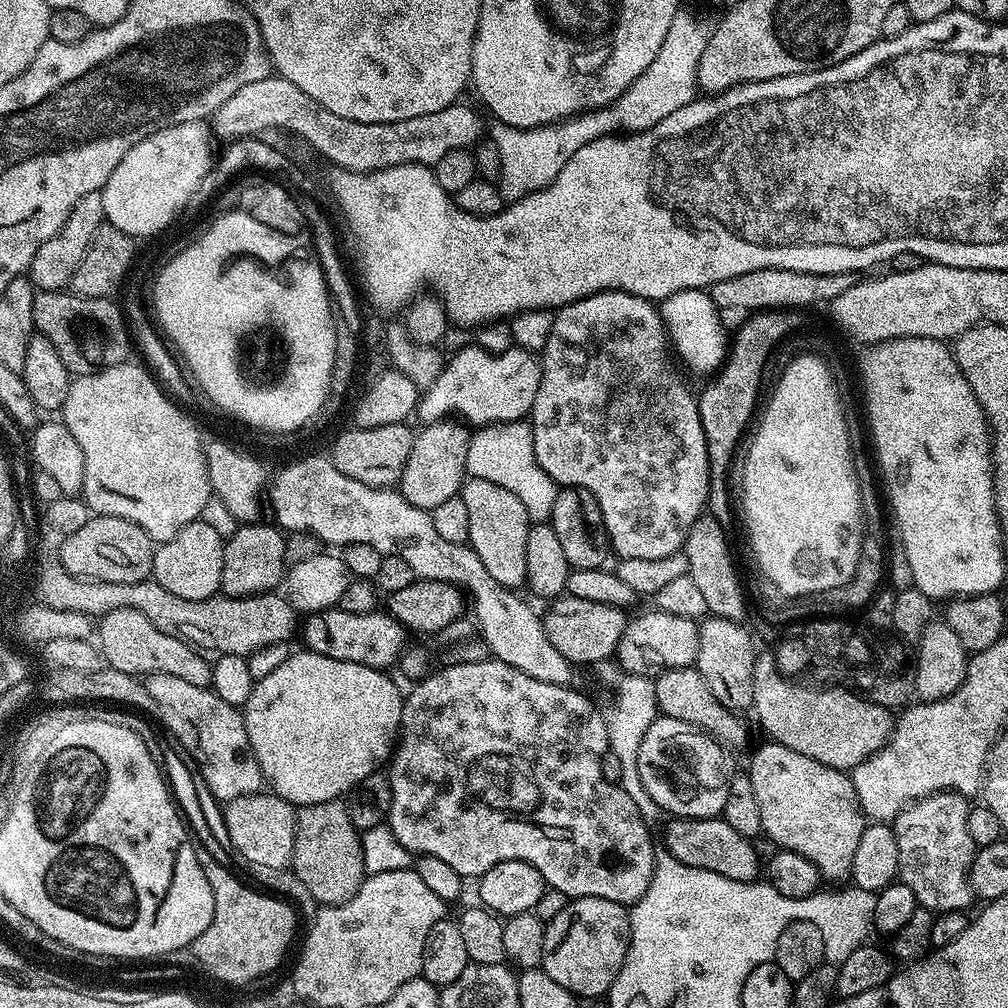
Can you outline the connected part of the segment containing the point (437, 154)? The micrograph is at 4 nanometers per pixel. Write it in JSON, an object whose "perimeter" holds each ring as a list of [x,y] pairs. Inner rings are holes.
{"perimeter":[[[279,74],[262,78],[262,82],[250,82],[231,98],[226,98],[226,102],[222,102],[222,106],[212,113],[210,127],[224,142],[259,137],[267,128],[281,128],[305,140],[314,151],[330,160],[331,165],[345,168],[348,172],[381,172],[399,164],[431,166],[449,150],[471,149],[482,136],[479,114],[467,108],[464,102],[434,110],[434,114],[406,118],[402,122],[367,124],[333,114],[331,110],[326,110],[326,106],[314,102],[310,94],[298,90],[294,82]]]}

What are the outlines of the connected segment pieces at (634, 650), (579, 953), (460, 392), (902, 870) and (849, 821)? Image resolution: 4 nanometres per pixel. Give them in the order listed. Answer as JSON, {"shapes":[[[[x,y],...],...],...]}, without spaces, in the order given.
{"shapes":[[[[651,610],[645,616],[632,616],[624,627],[622,638],[616,647],[615,663],[620,663],[619,671],[629,676],[649,675],[648,660],[652,664],[661,664],[661,669],[691,668],[698,654],[697,621],[690,618],[674,618],[659,610]]],[[[593,896],[569,899],[562,914],[544,925],[543,970],[577,998],[603,997],[618,978],[618,970],[622,970],[631,937],[632,918],[625,905]]],[[[515,346],[499,354],[485,355],[483,359],[484,361],[476,368],[476,388],[480,392],[468,392],[468,356],[466,353],[460,352],[453,360],[451,358],[445,363],[438,379],[418,401],[418,416],[421,416],[422,421],[440,421],[455,414],[467,421],[469,425],[483,426],[485,424],[508,424],[511,420],[523,421],[531,413],[534,406],[534,394],[538,394],[541,361],[525,348]]],[[[933,792],[932,795],[922,796],[905,806],[892,824],[894,838],[898,838],[899,883],[910,886],[910,890],[914,890],[917,905],[929,908],[933,914],[959,908],[967,909],[968,903],[974,900],[972,887],[968,885],[968,871],[972,869],[972,857],[978,849],[970,838],[970,830],[966,827],[969,807],[969,801],[959,792]]],[[[764,742],[753,754],[746,775],[758,798],[763,835],[772,839],[777,849],[785,848],[808,858],[825,881],[847,881],[866,826],[851,775],[838,768],[822,766],[822,762],[814,762],[814,758],[806,758],[806,754],[798,754],[798,750],[775,742]]]]}

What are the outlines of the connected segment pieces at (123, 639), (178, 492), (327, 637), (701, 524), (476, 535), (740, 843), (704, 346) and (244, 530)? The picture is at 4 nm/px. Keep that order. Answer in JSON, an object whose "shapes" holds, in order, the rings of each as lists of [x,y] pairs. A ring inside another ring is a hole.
{"shapes":[[[[119,608],[108,612],[99,619],[96,630],[101,655],[109,667],[135,676],[166,673],[177,675],[178,678],[195,685],[202,682],[200,677],[202,661],[199,652],[186,646],[184,642],[178,642],[177,639],[162,634],[144,614],[133,608]]],[[[132,363],[115,364],[112,368],[103,368],[100,372],[95,372],[89,376],[75,377],[70,390],[66,394],[66,402],[62,409],[62,423],[68,427],[70,434],[74,434],[74,442],[78,442],[78,447],[82,449],[82,458],[84,459],[82,499],[84,503],[95,515],[117,516],[134,522],[142,530],[146,530],[146,534],[151,540],[157,545],[161,545],[165,544],[170,538],[174,538],[174,534],[178,534],[178,530],[182,530],[182,526],[201,519],[205,515],[204,507],[207,506],[208,500],[210,501],[208,463],[204,457],[206,444],[203,439],[200,441],[200,432],[196,429],[195,422],[174,401],[168,400],[167,394],[156,385],[155,378],[151,376],[153,373],[139,363],[137,363],[138,365]]],[[[339,606],[327,611],[313,612],[303,621],[302,636],[309,649],[318,654],[326,654],[330,658],[338,658],[346,662],[358,662],[362,666],[388,670],[399,661],[401,652],[406,647],[406,629],[384,610],[370,614],[350,614]]],[[[702,514],[690,526],[682,549],[688,563],[687,576],[694,578],[700,593],[706,598],[706,606],[711,615],[743,621],[744,592],[740,589],[740,580],[736,577],[736,568],[732,565],[732,552],[728,549],[728,540],[724,537],[724,532],[725,525],[719,524],[710,514]]],[[[477,476],[465,479],[463,487],[459,491],[459,496],[466,502],[466,510],[470,514],[470,534],[468,544],[482,558],[482,566],[490,570],[490,578],[494,578],[497,584],[516,590],[525,583],[526,574],[526,536],[530,527],[530,517],[528,509],[510,494],[502,486],[494,486],[494,482],[486,482]]],[[[707,816],[701,820],[687,818],[668,818],[664,824],[663,851],[668,852],[678,862],[686,866],[694,866],[698,870],[710,870],[714,874],[722,874],[726,878],[734,878],[738,882],[752,882],[761,875],[762,866],[754,854],[751,839],[738,830],[730,827],[730,822],[722,818]]],[[[687,288],[670,294],[659,305],[659,309],[675,355],[680,355],[696,372],[715,373],[724,362],[726,336],[724,340],[724,324],[720,321],[721,309],[712,301],[711,295],[698,288]]],[[[241,523],[240,528],[231,537],[227,537],[224,545],[224,561],[222,562],[223,595],[255,596],[261,592],[276,590],[281,587],[285,578],[286,563],[284,560],[285,533],[271,523]]]]}

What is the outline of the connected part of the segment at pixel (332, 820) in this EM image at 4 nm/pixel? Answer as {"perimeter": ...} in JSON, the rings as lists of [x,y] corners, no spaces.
{"perimeter":[[[343,799],[327,800],[305,804],[296,813],[296,837],[292,851],[291,871],[296,871],[300,884],[317,900],[317,905],[345,904],[360,888],[366,875],[364,870],[364,855],[360,838],[362,832],[354,826],[348,813],[347,803]]]}

